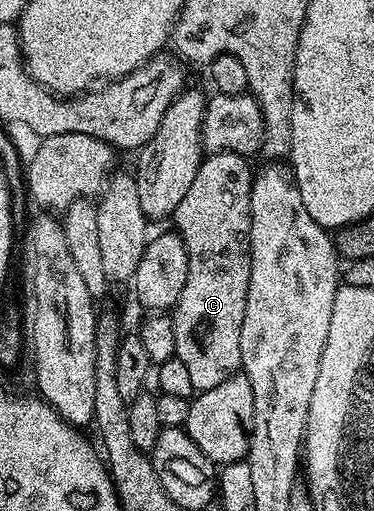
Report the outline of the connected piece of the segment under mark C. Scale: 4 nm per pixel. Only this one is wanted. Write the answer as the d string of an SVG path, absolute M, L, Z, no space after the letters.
M215 152L202 159L195 174L195 182L187 190L183 202L171 217L172 227L181 237L187 250L187 286L172 309L175 330L176 359L187 366L191 386L197 392L211 390L228 376L238 375L241 368L239 350L239 330L243 330L243 310L247 310L247 290L251 282L251 254L249 235L251 234L251 186L254 169L249 169L250 161L239 154Z

